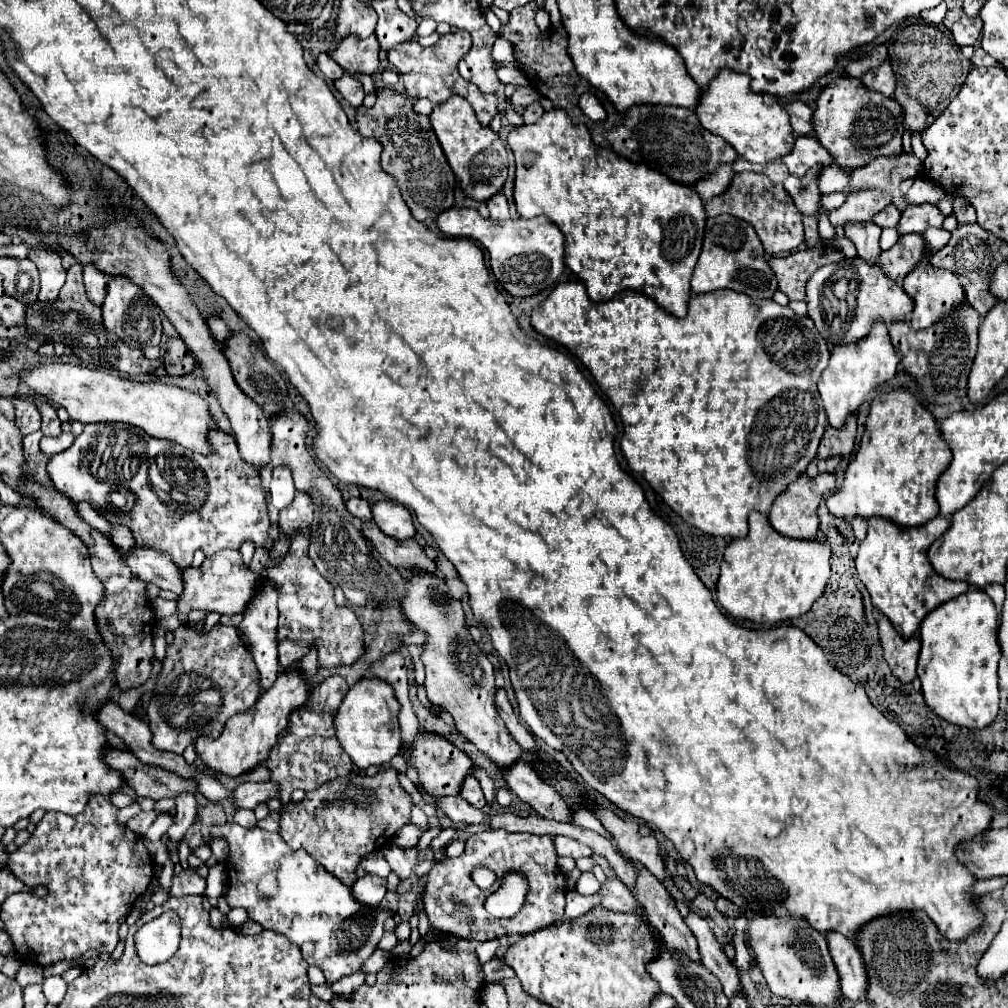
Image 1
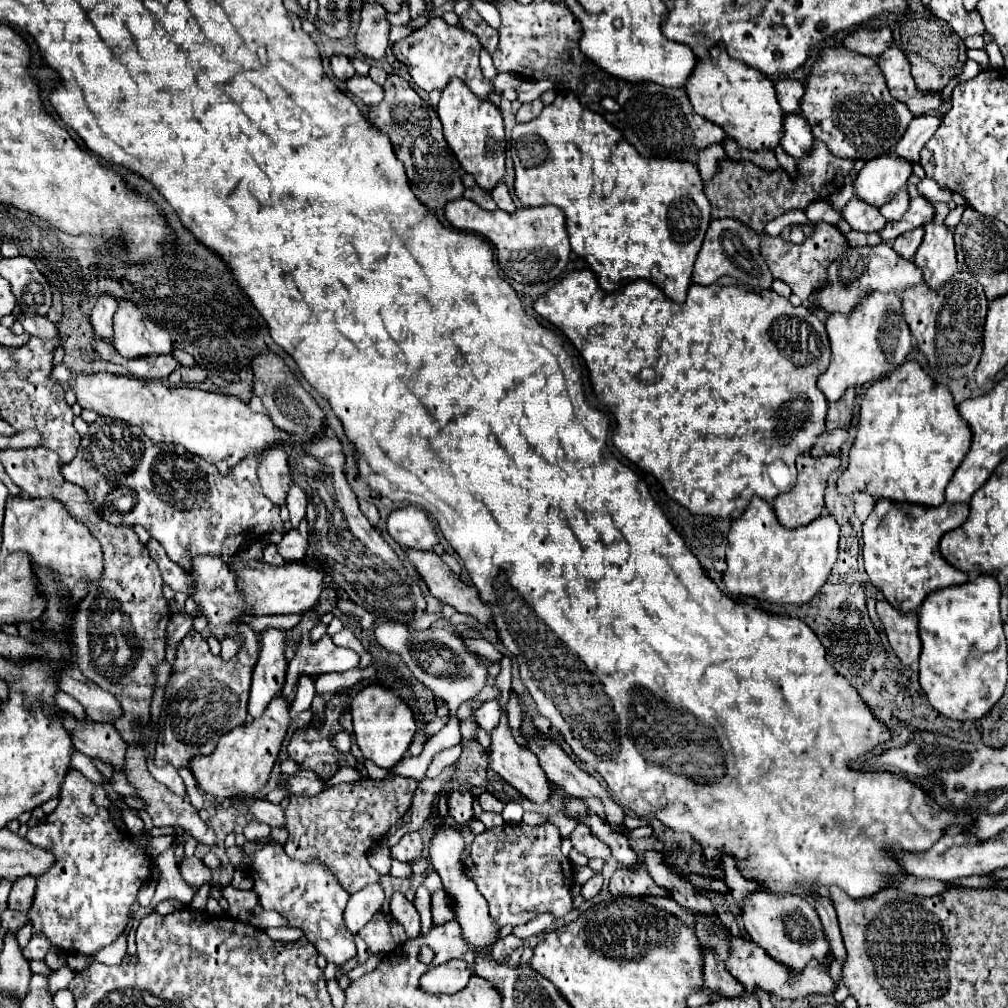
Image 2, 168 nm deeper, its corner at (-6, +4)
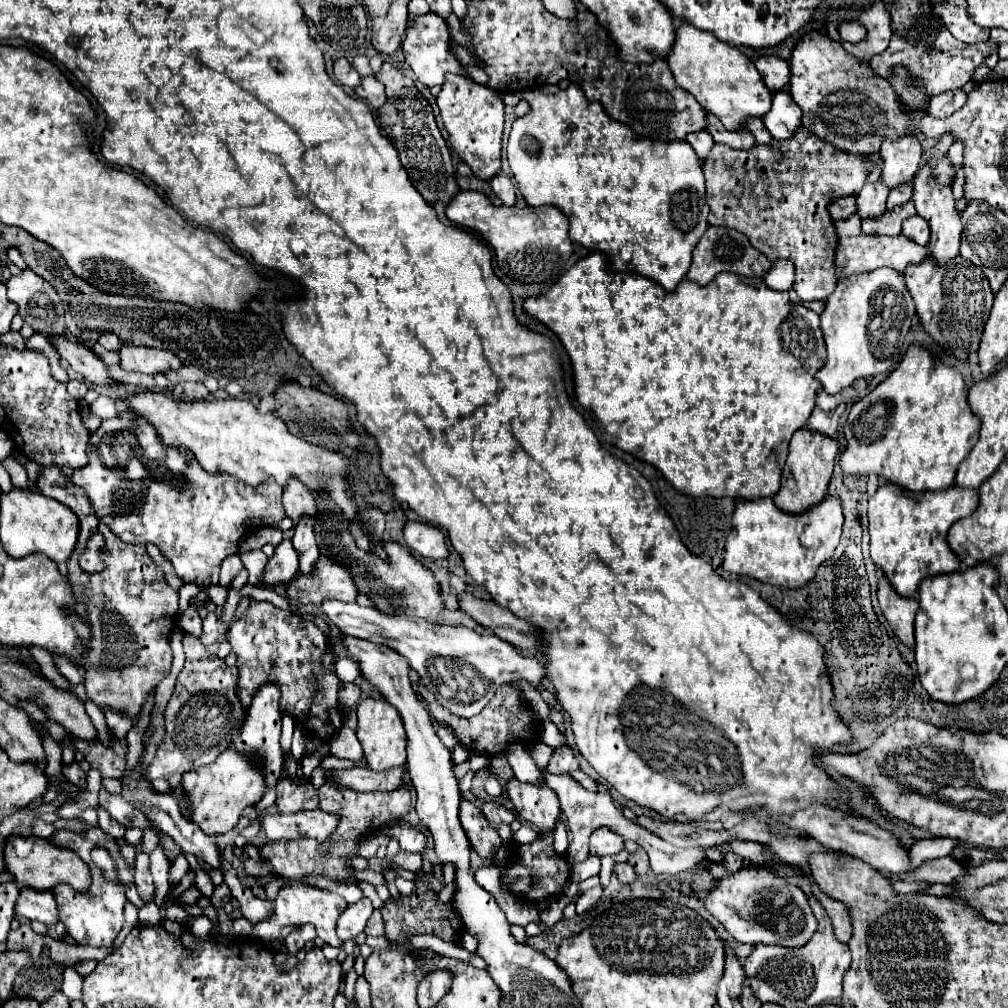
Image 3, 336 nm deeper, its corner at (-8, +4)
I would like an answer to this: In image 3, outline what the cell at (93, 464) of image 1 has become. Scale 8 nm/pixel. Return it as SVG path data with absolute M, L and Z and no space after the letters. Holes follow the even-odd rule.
M107 419L101 423L101 427L91 433L89 445L87 445L89 463L73 473L73 483L81 489L85 489L91 505L95 507L95 513L99 519L103 519L111 531L123 541L133 545L147 545L153 543L161 555L165 555L177 577L181 577L185 583L197 583L197 585L213 585L219 581L219 567L221 561L229 555L235 555L239 551L239 543L251 529L247 521L259 521L261 525L271 525L283 517L281 509L281 493L283 489L277 485L275 489L259 487L253 489L239 479L233 479L233 475L225 473L213 473L209 475L193 455L185 455L179 449L165 447L157 439L157 431L149 427L147 423L139 421L127 421L127 419Z

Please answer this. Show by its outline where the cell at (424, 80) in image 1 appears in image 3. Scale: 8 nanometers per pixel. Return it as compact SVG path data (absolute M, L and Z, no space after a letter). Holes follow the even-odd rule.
M435 13L419 15L413 19L411 25L407 25L407 33L405 33L405 41L403 41L403 55L405 55L405 61L409 63L409 67L413 69L413 73L417 75L417 79L427 87L443 85L445 73L465 75L461 63L455 59L455 55L449 49L447 23L443 17L439 17Z

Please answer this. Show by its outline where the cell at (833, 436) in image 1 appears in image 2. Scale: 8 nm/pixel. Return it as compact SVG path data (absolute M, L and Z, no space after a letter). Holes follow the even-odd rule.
M849 391L843 399L837 403L829 403L829 413L827 413L827 429L849 429L851 419L853 419L853 409L855 409L855 395Z

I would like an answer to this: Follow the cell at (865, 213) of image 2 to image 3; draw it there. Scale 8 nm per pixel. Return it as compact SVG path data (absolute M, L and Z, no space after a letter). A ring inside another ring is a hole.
M865 183L861 193L857 195L857 207L859 207L859 217L879 217L885 213L885 201L887 201L889 189L885 183Z

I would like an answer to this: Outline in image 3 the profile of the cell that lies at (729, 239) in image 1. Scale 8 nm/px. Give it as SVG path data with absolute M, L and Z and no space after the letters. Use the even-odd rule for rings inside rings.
M707 227L705 235L693 249L693 261L687 271L687 279L699 285L707 285L721 271L731 271L743 277L763 277L769 271L769 267L771 261L765 255L761 255L743 233L727 227Z

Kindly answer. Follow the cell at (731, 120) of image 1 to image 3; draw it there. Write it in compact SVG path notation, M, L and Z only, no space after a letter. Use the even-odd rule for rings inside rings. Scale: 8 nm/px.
M683 23L675 29L675 45L667 55L677 85L689 91L705 111L711 111L727 129L743 127L745 117L761 117L771 107L771 91L765 87L755 63L741 49L719 41L713 33Z

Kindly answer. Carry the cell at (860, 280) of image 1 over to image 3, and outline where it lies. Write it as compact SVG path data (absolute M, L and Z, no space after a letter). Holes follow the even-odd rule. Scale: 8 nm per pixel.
M857 235L857 237L841 237L837 243L837 259L835 259L835 271L837 277L849 277L851 273L861 271L873 271L877 267L893 267L899 273L905 271L909 263L921 263L927 257L927 247L921 247L913 243L911 239L905 239L905 235L895 237L881 237L881 235Z

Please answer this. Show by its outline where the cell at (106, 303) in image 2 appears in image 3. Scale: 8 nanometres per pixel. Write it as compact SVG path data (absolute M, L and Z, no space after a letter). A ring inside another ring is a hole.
M105 333L99 337L99 343L107 349L107 351L119 351L121 349L121 341L117 335L111 335L111 333Z

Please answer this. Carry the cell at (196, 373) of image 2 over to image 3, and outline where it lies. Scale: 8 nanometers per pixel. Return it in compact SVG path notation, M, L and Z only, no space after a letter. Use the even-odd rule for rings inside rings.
M185 381L185 383L179 383L173 389L173 397L181 399L181 401L197 401L197 399L207 399L209 391L207 391L207 387L203 383Z

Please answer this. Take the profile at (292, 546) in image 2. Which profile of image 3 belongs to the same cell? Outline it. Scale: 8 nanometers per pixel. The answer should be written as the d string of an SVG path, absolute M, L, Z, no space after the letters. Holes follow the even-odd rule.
M281 541L275 547L275 553L263 571L261 585L279 585L291 581L299 569L297 563L299 563L299 555L293 549L291 541Z

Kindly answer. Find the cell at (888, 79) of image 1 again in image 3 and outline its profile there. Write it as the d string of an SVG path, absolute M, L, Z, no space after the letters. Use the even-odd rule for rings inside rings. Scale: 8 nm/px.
M939 23L937 31L935 33L929 33L929 35L923 35L923 37L917 37L917 39L907 39L907 37L901 37L901 35L893 35L889 47L881 53L881 55L875 55L871 61L869 61L869 67L873 69L873 73L881 75L881 77L889 77L891 75L891 65L895 63L901 63L905 65L913 75L917 75L921 81L923 81L923 89L927 91L929 97L937 95L937 93L943 93L943 91L953 91L953 89L959 89L963 87L967 81L971 81L975 69L991 55L997 51L997 43L993 41L985 41L985 43L977 43L977 45L965 45L961 41L957 41L945 25ZM929 43L939 43L939 47L931 47Z

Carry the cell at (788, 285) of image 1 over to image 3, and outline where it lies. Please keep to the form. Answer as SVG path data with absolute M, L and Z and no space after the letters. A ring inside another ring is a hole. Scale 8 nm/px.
M797 127L795 137L785 143L773 141L769 145L755 145L749 151L735 151L725 143L715 143L711 153L703 161L703 173L707 181L707 203L711 207L709 225L723 225L745 233L745 237L749 237L753 247L765 253L771 261L775 259L793 261L797 269L793 289L799 293L799 297L803 301L813 301L813 299L825 301L837 285L835 263L833 263L837 233L833 221L829 219L827 207L829 203L833 203L833 199L861 191L867 175L873 169L875 163L869 161L869 155L849 155L847 151L841 151L831 143L821 141L811 131L805 131L805 127Z

